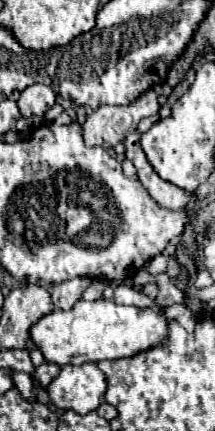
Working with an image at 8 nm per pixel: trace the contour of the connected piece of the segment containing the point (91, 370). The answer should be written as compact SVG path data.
M96 363L62 365L60 375L46 387L52 403L60 409L90 413L104 401L106 379Z

